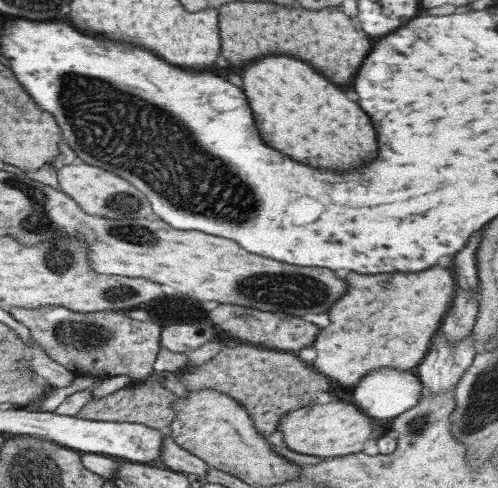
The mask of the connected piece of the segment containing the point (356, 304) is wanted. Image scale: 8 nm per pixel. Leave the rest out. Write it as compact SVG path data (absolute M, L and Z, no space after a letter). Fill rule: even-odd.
M438 266L408 274L362 276L350 272L345 283L348 290L342 294L340 304L330 308L330 324L322 328L314 342L316 360L312 362L318 372L342 386L356 386L368 372L378 368L410 370L418 366L440 330L456 288L452 272Z

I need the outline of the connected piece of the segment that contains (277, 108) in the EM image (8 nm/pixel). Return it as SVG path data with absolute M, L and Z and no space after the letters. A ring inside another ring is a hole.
M270 56L248 66L242 80L266 146L284 152L296 162L324 170L360 168L378 156L376 130L366 112L308 64L286 56Z

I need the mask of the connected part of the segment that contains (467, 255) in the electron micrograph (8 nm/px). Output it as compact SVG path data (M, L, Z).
M476 232L466 248L462 248L456 256L454 256L454 274L456 274L456 285L465 291L475 291L478 287L479 278L478 268L476 268L476 255L482 238L482 232Z

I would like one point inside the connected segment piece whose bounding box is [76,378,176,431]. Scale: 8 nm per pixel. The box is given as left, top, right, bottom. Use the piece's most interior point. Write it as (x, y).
(148, 403)

